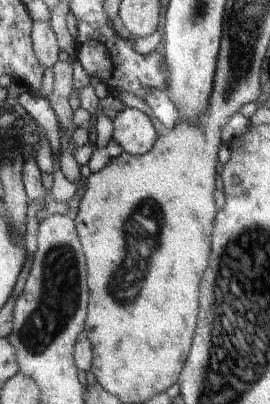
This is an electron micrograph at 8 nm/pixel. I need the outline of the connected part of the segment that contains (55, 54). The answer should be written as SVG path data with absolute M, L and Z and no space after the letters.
M33 22L34 27L31 33L33 52L42 69L53 67L59 60L60 49L57 38L49 22Z

